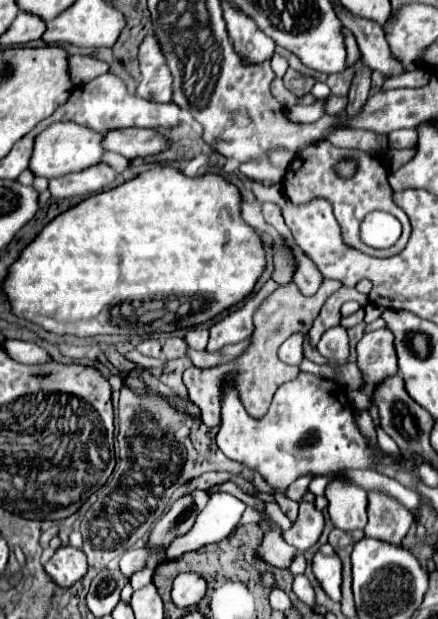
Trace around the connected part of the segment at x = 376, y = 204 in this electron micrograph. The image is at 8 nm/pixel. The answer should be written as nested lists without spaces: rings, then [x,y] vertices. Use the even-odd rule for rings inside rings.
[[[322,140],[322,142],[316,142],[316,144],[308,146],[308,148],[304,148],[304,150],[290,162],[282,184],[284,184],[284,194],[286,194],[292,202],[296,202],[296,204],[308,202],[308,200],[312,200],[312,198],[316,198],[316,196],[330,200],[330,204],[332,204],[332,208],[334,208],[334,214],[336,214],[336,220],[338,220],[338,224],[342,226],[342,236],[344,236],[344,240],[346,240],[350,246],[358,248],[358,250],[364,252],[364,254],[394,256],[394,254],[398,254],[398,252],[406,246],[406,242],[408,242],[408,238],[410,238],[410,220],[408,220],[406,212],[404,212],[402,208],[398,208],[398,206],[394,204],[394,200],[392,200],[392,194],[394,194],[394,192],[392,192],[392,188],[390,188],[390,184],[388,184],[388,174],[390,174],[390,172],[388,172],[388,166],[386,166],[384,160],[380,160],[380,156],[376,156],[376,154],[372,154],[372,152],[364,152],[364,150],[354,150],[354,148],[338,148],[338,146],[334,146],[334,144],[326,142],[326,140]],[[348,156],[350,156],[350,158],[356,158],[360,166],[358,166],[356,176],[352,176],[350,180],[340,180],[340,178],[334,174],[332,166],[334,166],[336,160],[348,158]],[[374,210],[390,212],[390,214],[394,214],[394,216],[402,222],[402,236],[400,236],[400,240],[398,240],[392,248],[388,248],[388,250],[374,250],[374,248],[366,246],[366,244],[360,240],[360,236],[358,236],[360,222],[364,220],[364,216],[366,216],[368,212],[374,212]]]

